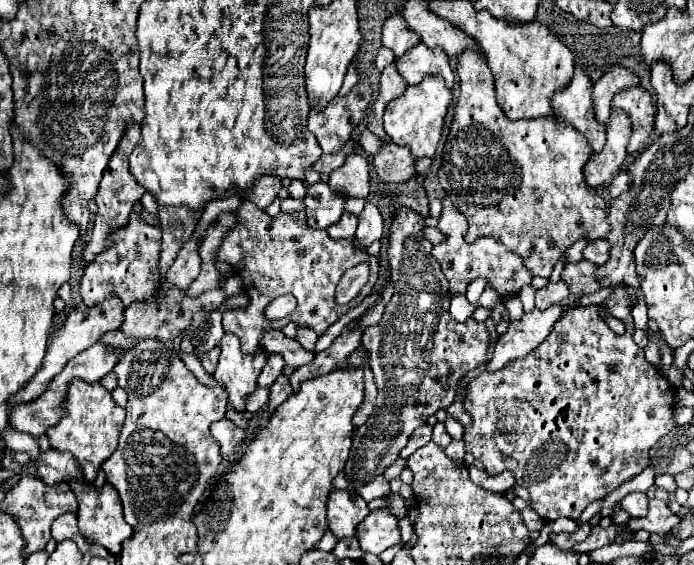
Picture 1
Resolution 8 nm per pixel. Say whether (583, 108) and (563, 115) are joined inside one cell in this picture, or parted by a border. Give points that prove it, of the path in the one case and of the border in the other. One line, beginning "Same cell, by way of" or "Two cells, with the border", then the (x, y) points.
Same cell, by way of (581, 110)

